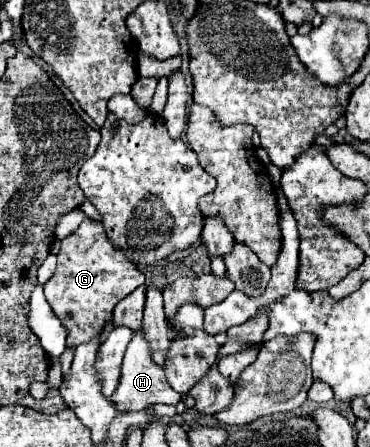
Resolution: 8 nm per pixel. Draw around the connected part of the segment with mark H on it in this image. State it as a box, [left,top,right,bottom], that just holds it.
[111,329,181,413]

